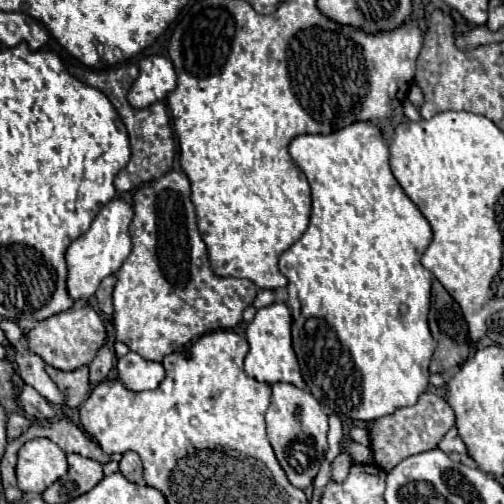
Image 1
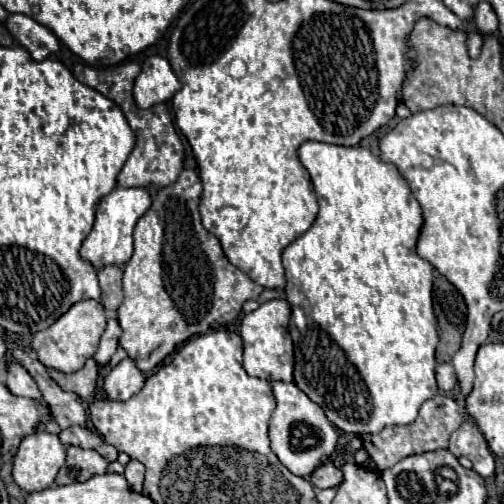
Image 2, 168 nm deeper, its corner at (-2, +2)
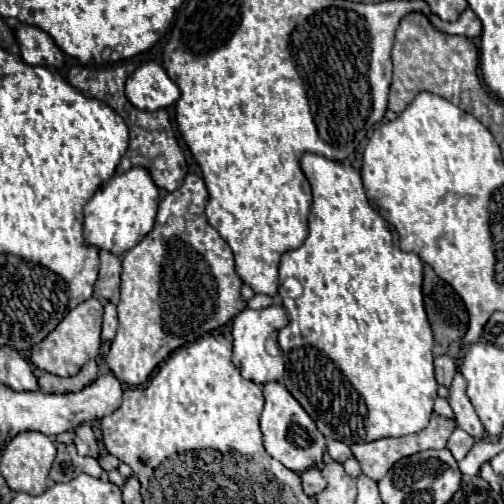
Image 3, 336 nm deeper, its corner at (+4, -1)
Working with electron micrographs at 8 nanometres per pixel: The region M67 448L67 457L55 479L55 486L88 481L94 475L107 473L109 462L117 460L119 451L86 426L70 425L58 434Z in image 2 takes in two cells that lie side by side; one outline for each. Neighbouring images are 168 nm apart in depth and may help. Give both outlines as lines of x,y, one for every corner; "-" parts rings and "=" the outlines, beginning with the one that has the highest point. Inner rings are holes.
74,424
67,429
61,429
58,439
62,445
65,445
65,448
76,446
81,449
94,450
108,462
117,460
119,456
119,451
116,448
105,443
95,430
91,431
86,426
=
67,447
67,457
55,479
55,486
88,481
94,475
107,473
109,462
94,450

